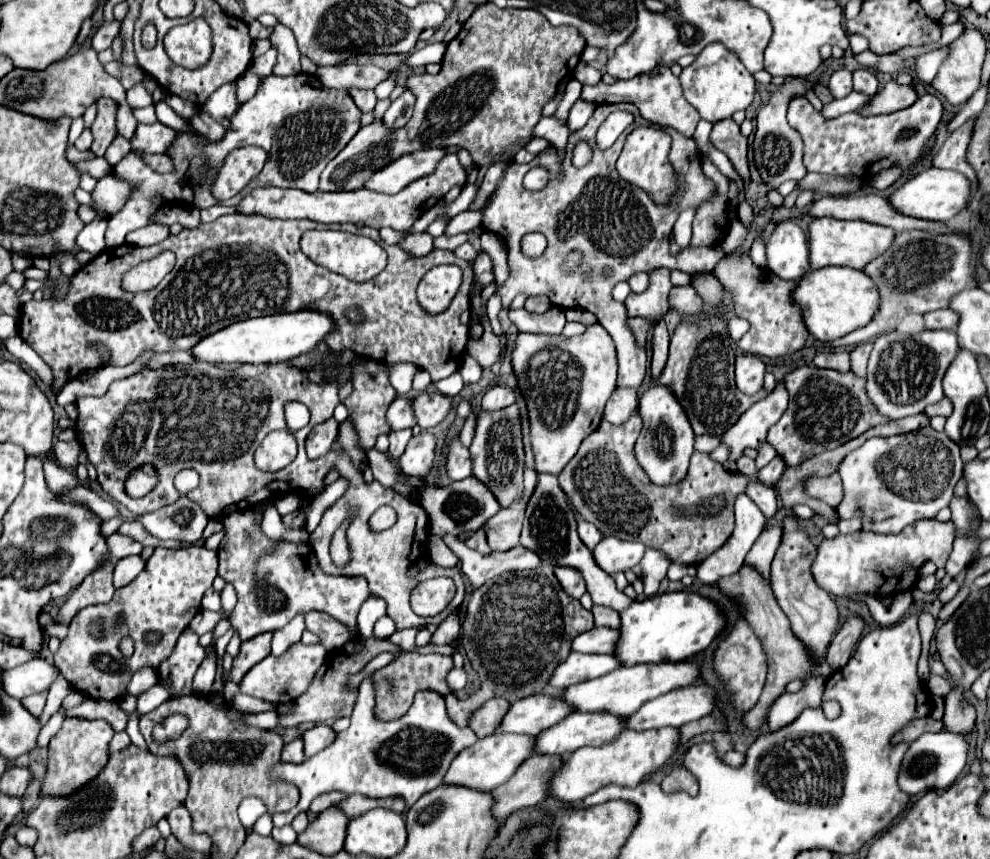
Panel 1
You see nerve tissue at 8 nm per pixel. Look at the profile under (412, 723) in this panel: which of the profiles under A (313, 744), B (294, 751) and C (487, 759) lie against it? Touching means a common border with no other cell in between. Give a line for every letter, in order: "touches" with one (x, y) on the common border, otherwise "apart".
A: touches (323, 748)
B: touches (292, 762)
C: touches (455, 756)

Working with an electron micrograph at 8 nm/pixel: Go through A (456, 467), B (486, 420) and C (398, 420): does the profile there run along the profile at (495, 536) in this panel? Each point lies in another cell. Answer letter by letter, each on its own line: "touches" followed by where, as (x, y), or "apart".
A: apart
B: touches (520, 493)
C: apart

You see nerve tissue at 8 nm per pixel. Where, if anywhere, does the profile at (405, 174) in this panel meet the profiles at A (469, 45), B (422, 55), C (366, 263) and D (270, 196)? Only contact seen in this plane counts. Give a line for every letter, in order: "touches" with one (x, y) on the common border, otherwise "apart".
A: touches (403, 155)
B: apart
C: apart
D: touches (408, 183)

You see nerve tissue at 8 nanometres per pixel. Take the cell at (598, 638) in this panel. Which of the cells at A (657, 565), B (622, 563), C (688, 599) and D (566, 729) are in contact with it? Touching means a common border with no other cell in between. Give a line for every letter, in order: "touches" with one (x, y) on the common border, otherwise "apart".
A: apart
B: apart
C: touches (618, 641)
D: apart

